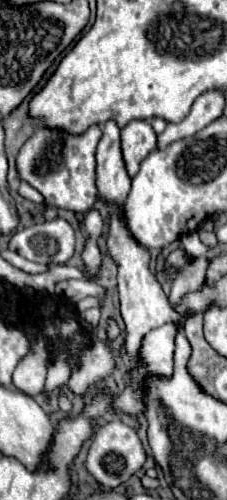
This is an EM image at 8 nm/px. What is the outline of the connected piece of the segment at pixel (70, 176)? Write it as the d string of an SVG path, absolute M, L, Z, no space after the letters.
M39 124L35 134L23 144L17 154L17 176L37 188L49 206L71 212L89 212L99 196L95 184L95 150L101 138L97 124L89 126L83 134L69 134L59 128Z

